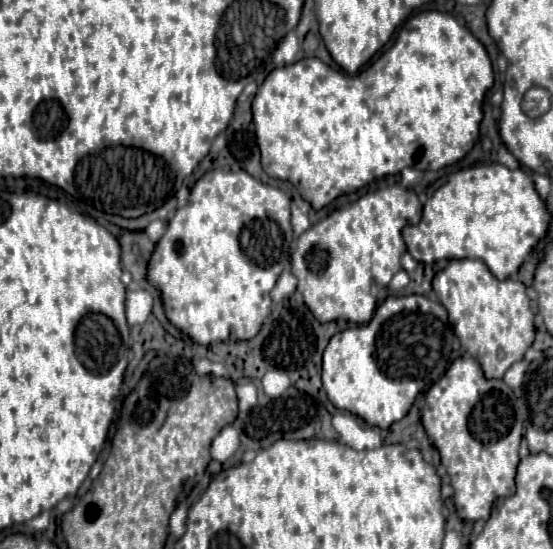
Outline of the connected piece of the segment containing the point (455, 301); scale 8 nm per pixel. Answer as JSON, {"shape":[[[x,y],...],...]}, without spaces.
{"shape":[[[450,260],[432,280],[432,290],[448,312],[464,350],[468,350],[482,366],[486,378],[502,378],[534,342],[534,312],[526,296],[526,286],[516,280],[498,280],[482,260]]]}

